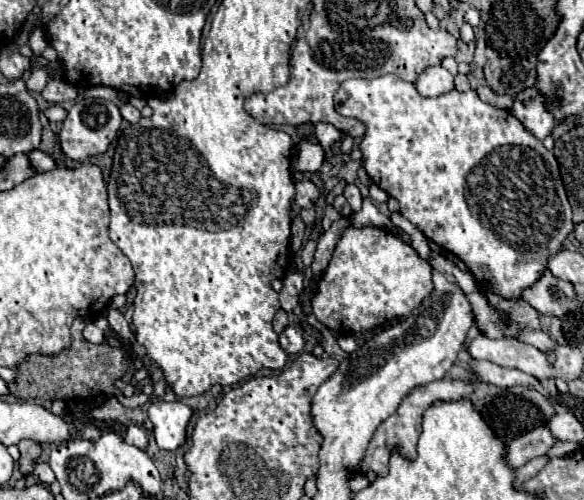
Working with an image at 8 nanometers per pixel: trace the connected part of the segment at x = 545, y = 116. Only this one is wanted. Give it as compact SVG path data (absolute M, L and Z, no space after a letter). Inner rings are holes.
M529 88L517 94L515 104L511 106L511 114L517 116L523 122L523 126L529 132L533 132L539 140L549 136L559 126L553 114L549 114L549 108L545 106L545 98L537 94L537 88Z

